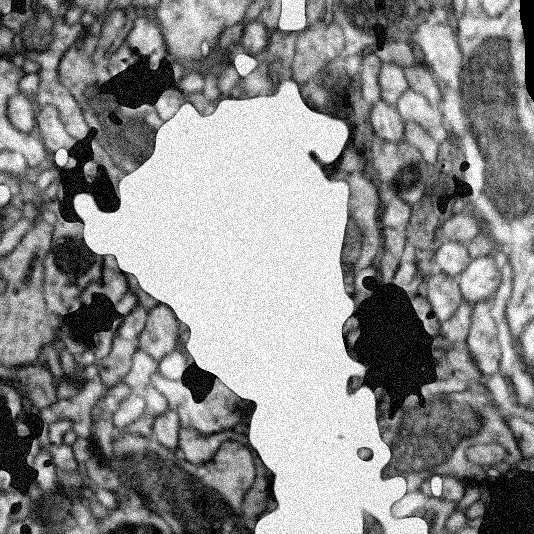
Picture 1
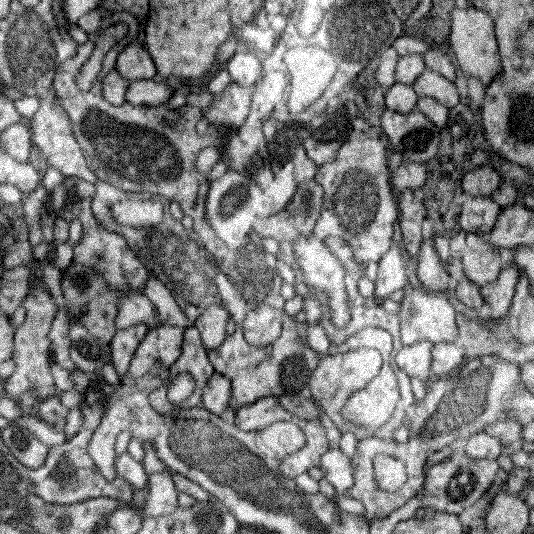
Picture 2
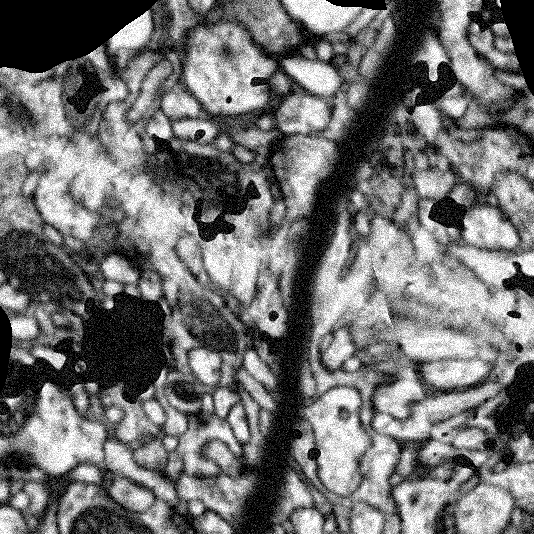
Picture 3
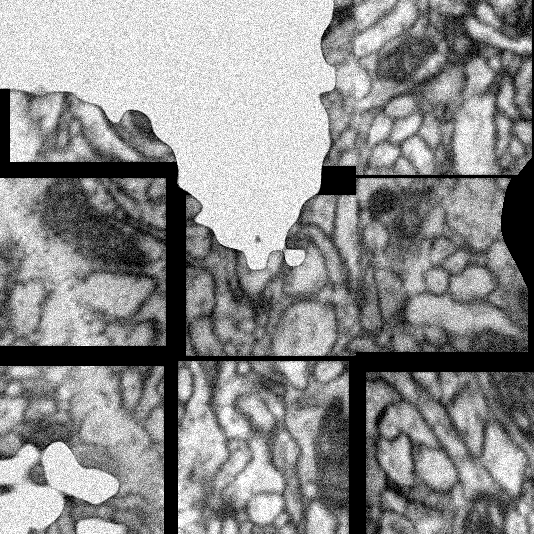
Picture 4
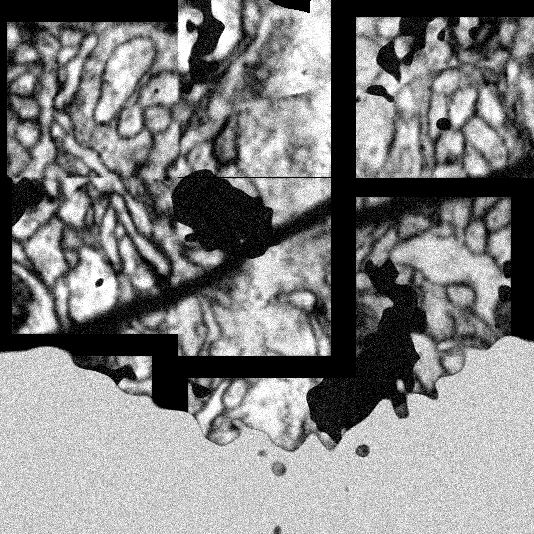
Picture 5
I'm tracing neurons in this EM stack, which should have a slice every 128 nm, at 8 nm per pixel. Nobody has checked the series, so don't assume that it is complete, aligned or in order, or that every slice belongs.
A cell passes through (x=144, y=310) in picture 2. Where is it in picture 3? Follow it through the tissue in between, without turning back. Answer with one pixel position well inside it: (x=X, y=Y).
(x=261, y=396)

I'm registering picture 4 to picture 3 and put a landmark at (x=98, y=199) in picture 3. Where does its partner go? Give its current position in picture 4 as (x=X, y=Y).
(x=55, y=118)

